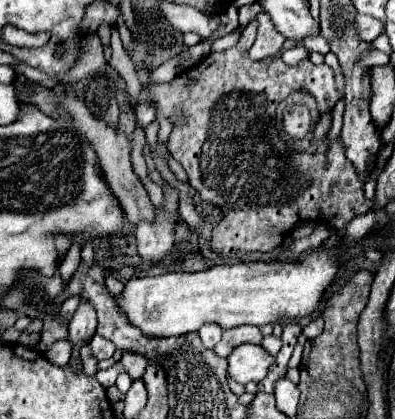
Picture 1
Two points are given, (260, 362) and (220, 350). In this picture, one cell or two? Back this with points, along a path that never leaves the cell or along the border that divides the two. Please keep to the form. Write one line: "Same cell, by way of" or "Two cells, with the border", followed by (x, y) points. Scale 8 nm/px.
Two cells, with the border (227, 359), (228, 356), (230, 356), (230, 354), (234, 351), (234, 348), (237, 348), (242, 344), (252, 343), (260, 345)

